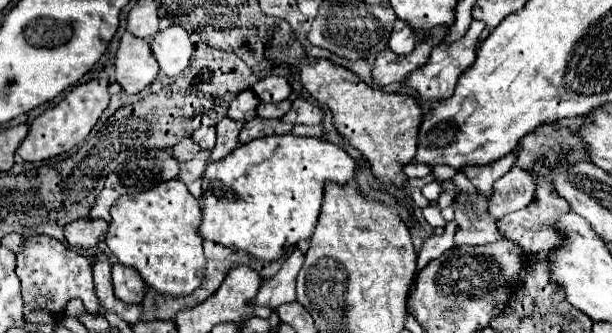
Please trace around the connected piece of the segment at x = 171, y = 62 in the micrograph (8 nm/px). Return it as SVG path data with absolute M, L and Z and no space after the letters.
M170 25L168 29L158 31L150 41L150 49L160 63L160 71L168 77L180 75L188 67L192 55L190 37L180 25Z

